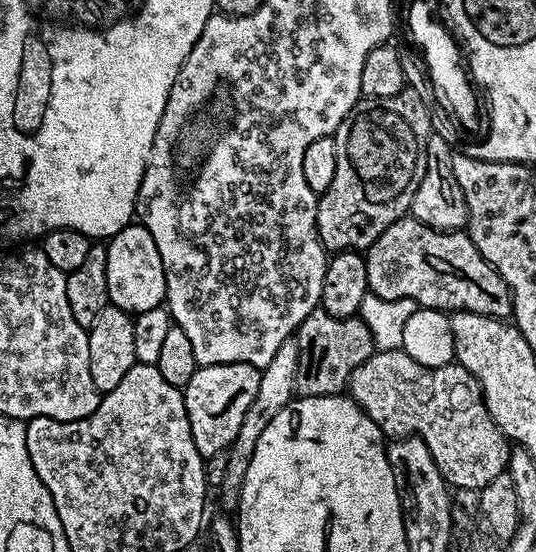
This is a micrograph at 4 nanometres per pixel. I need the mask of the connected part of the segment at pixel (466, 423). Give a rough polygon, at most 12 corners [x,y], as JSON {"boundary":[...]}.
{"boundary":[[400,350],[347,392],[386,437],[420,436],[446,485],[480,490],[510,441],[479,382]]}

